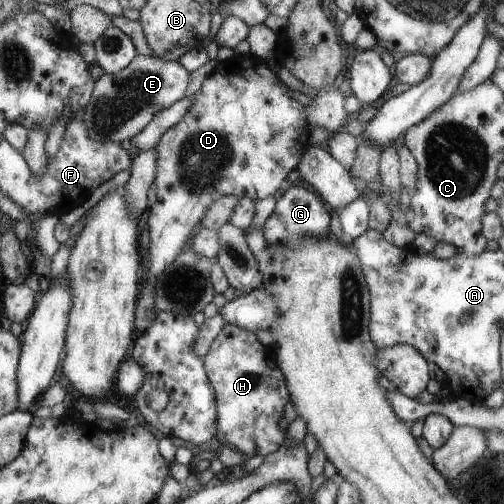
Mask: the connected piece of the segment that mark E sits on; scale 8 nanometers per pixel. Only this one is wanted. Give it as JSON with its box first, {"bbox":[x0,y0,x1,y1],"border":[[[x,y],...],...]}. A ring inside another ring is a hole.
{"bbox":[82,55,189,144],"border":[[[137,55],[133,61],[129,62],[124,69],[117,73],[104,73],[95,81],[95,88],[88,104],[82,108],[82,119],[87,130],[88,137],[93,141],[111,141],[123,144],[132,136],[139,133],[152,118],[167,109],[174,102],[183,97],[183,92],[189,82],[189,73],[179,65],[177,61],[164,61],[155,56]]]}

